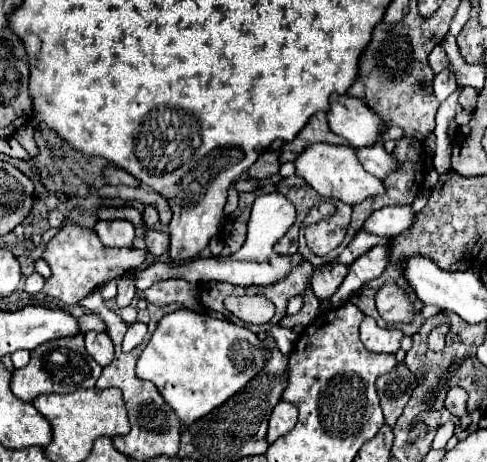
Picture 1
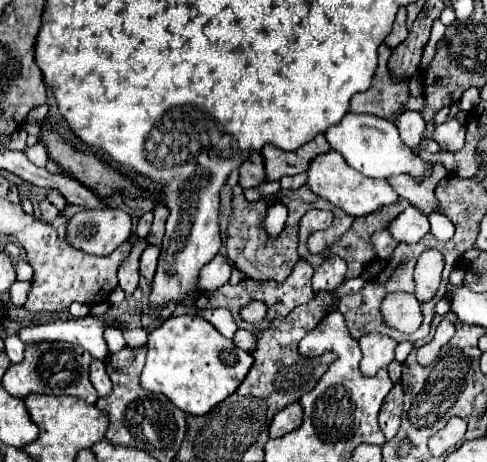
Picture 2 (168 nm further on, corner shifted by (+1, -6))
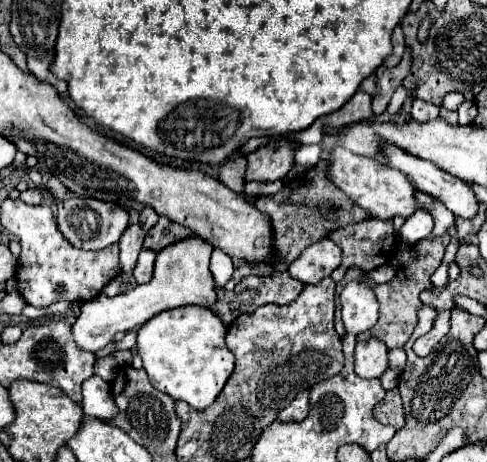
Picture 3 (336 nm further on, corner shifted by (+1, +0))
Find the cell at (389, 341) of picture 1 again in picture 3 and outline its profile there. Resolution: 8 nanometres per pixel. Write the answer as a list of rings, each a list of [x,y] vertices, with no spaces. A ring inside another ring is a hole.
[[[370,337],[356,343],[356,373],[360,377],[380,377],[388,369],[388,347],[382,339]]]

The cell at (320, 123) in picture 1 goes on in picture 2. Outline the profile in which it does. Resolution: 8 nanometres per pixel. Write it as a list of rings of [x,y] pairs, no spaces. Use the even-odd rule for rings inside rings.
[[[320,133],[312,141],[304,143],[296,151],[282,151],[274,145],[266,145],[260,149],[264,163],[266,163],[266,181],[280,181],[284,175],[298,175],[308,169],[310,161],[316,155],[328,153],[330,145],[326,143],[326,137]]]

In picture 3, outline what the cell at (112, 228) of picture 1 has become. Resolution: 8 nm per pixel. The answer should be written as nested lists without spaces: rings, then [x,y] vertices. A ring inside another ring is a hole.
[[[68,197],[58,203],[58,229],[64,235],[70,245],[78,249],[104,249],[112,243],[120,241],[120,235],[130,225],[130,215],[124,207],[118,207],[114,203],[98,201],[92,197]]]

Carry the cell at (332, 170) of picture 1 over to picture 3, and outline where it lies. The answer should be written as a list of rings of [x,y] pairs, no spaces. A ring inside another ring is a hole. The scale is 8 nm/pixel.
[[[334,147],[330,157],[328,157],[328,167],[326,175],[334,181],[334,185],[344,191],[356,205],[368,211],[370,217],[378,219],[392,219],[396,215],[410,217],[416,209],[418,203],[414,201],[414,185],[396,169],[390,169],[370,157],[356,155],[344,147]]]

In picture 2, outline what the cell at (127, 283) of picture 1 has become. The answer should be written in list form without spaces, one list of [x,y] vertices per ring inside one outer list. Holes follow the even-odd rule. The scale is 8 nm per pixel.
[[[146,241],[134,243],[130,249],[130,255],[126,255],[126,259],[122,261],[122,267],[118,267],[118,281],[126,295],[132,295],[134,289],[138,287],[138,279],[140,279],[138,261],[140,261],[140,255],[146,249],[146,245],[148,245]]]

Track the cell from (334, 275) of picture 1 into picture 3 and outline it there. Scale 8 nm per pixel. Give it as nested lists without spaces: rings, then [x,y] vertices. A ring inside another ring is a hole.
[[[320,239],[314,245],[310,245],[310,249],[304,249],[302,257],[298,257],[294,265],[290,265],[288,273],[298,281],[318,283],[324,277],[330,277],[330,273],[338,269],[340,261],[340,247],[330,239]]]

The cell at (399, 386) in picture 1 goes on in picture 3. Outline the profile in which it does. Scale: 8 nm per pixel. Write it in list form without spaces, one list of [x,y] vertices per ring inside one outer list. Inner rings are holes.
[[[398,387],[390,389],[386,393],[384,401],[374,407],[374,417],[378,421],[382,421],[384,425],[392,425],[394,429],[402,429],[402,425],[404,425],[404,411],[402,411],[402,401],[400,401]]]

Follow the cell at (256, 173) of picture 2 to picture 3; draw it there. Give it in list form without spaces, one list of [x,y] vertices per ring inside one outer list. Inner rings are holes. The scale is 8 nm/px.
[[[238,155],[234,161],[226,161],[222,167],[220,167],[220,181],[236,191],[236,193],[242,193],[244,191],[244,173],[246,173],[246,157]]]

